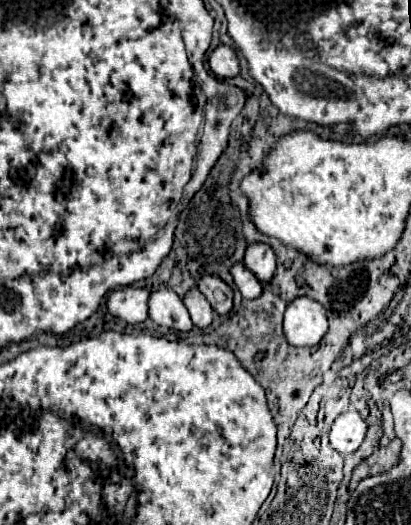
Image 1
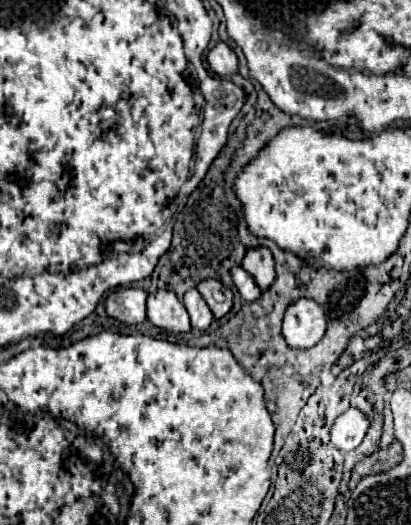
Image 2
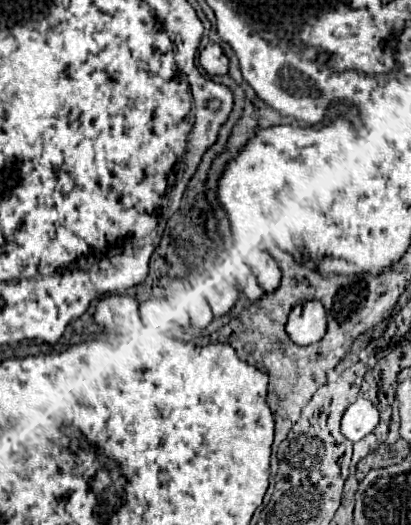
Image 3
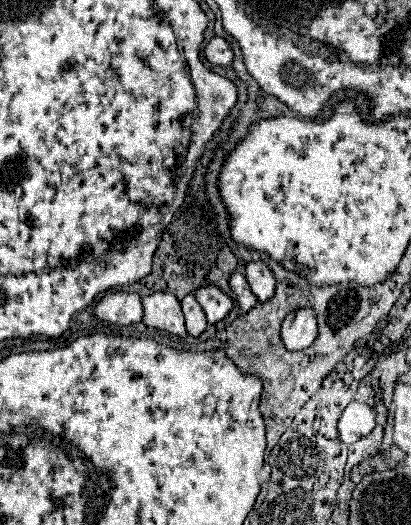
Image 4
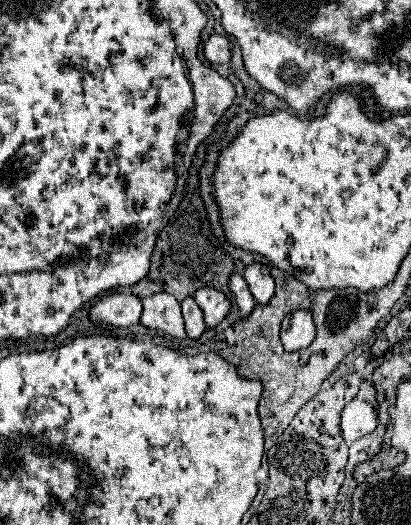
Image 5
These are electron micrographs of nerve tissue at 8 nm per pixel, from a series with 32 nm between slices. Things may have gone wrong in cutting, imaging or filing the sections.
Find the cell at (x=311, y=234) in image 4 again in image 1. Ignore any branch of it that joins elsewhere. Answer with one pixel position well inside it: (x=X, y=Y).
(x=340, y=203)

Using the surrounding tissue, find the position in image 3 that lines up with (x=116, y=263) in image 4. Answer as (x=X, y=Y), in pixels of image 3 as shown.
(x=110, y=268)

